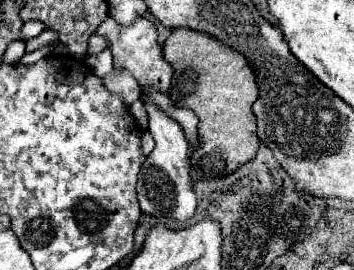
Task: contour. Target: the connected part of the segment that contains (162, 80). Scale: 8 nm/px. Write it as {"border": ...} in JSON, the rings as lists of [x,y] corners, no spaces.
{"border":[[[107,17],[105,23],[96,29],[94,34],[111,39],[111,53],[113,53],[115,65],[127,69],[139,83],[153,83],[153,85],[159,85],[161,91],[169,91],[173,67],[163,57],[163,47],[157,41],[157,29],[149,19],[137,19],[135,23],[123,27],[119,23],[115,23],[115,19]]]}

